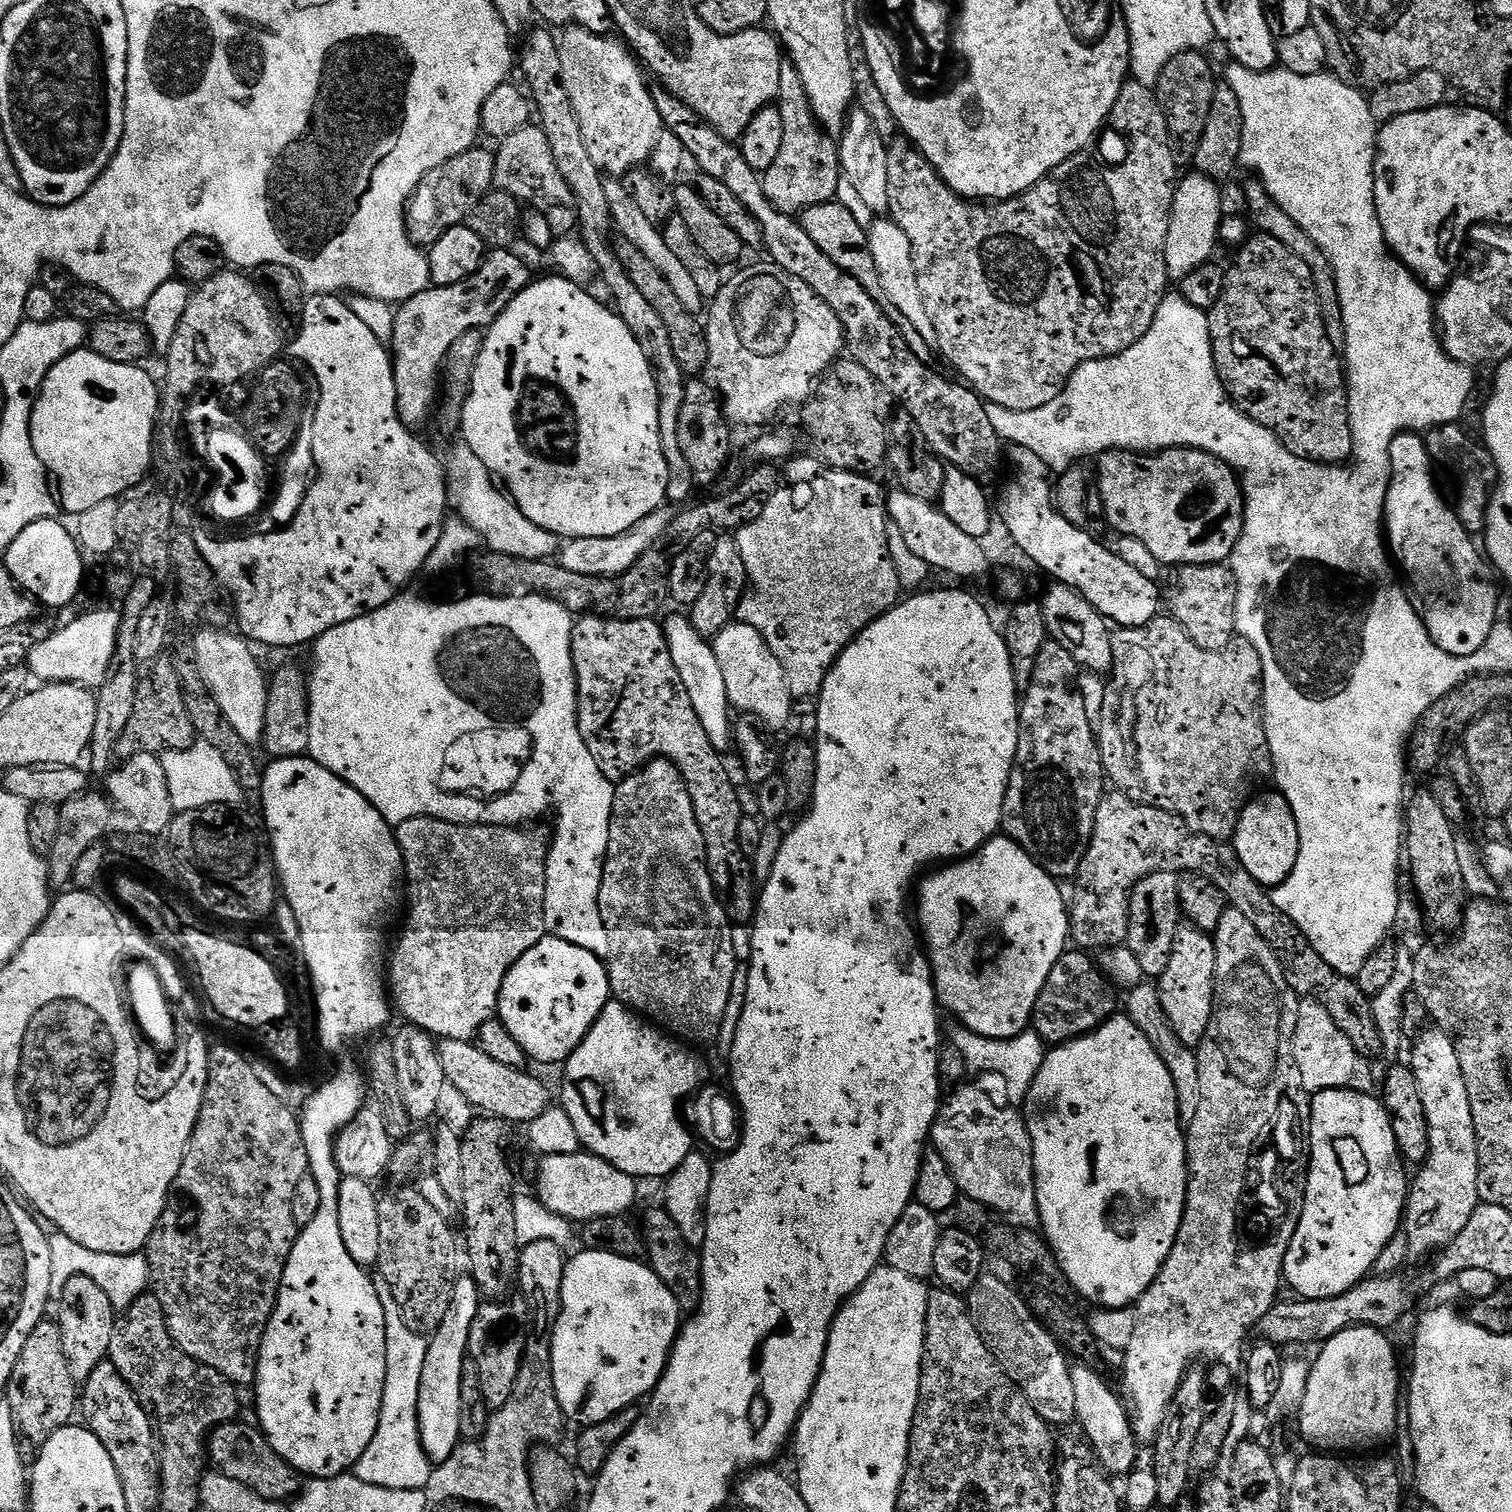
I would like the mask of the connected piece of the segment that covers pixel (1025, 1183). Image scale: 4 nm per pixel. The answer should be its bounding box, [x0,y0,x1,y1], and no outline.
[931,1083,1039,1229]

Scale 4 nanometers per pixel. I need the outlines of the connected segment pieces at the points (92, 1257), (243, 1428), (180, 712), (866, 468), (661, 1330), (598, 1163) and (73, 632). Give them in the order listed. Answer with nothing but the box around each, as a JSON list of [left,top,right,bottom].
[[48,1232,148,1312],[206,1423,302,1501],[115,662,198,761],[802,358,894,474],[550,1250,682,1426],[535,1150,637,1222],[27,607,121,690]]

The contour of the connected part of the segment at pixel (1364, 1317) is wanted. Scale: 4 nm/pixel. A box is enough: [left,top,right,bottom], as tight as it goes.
[1258,1275,1412,1344]

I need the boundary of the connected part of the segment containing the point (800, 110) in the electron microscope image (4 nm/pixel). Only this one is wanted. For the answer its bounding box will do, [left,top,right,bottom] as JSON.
[762,62,842,216]

